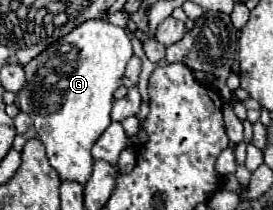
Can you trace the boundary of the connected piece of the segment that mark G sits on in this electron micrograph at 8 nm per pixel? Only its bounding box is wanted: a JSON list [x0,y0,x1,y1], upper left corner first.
[18,19,132,185]

